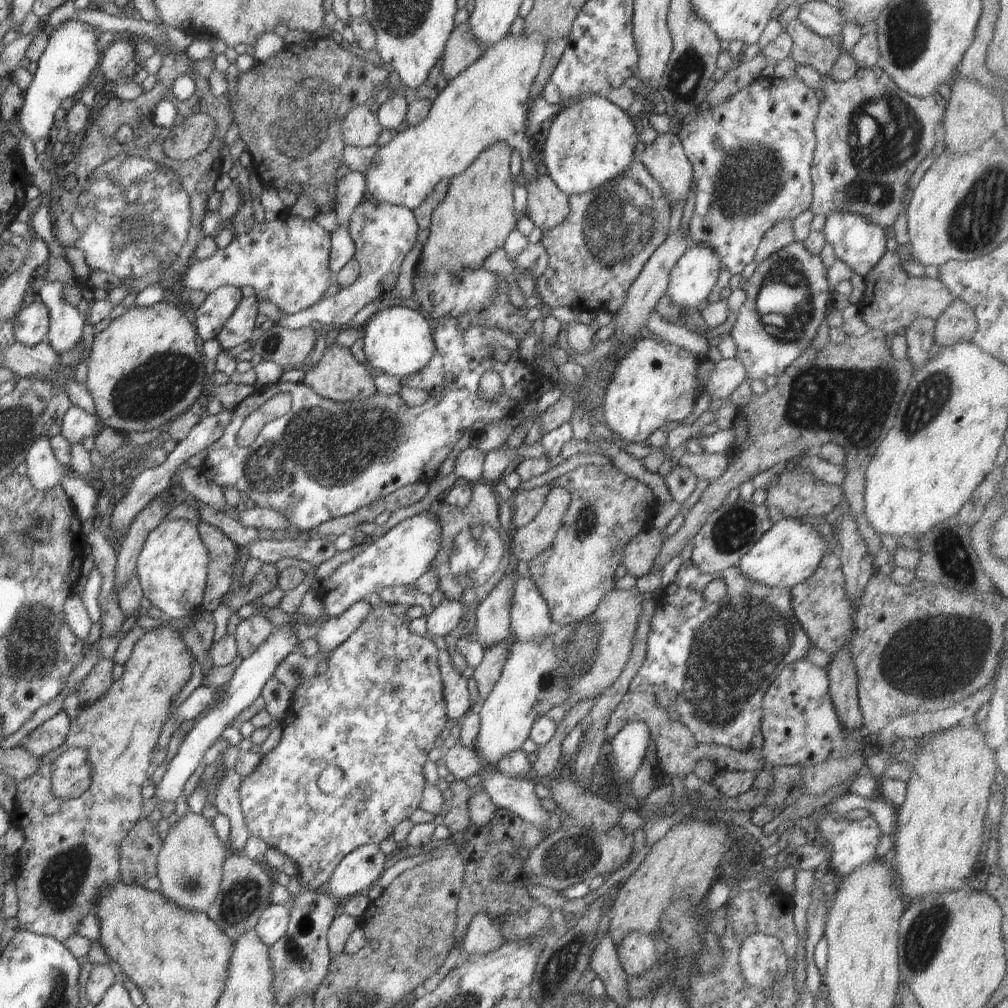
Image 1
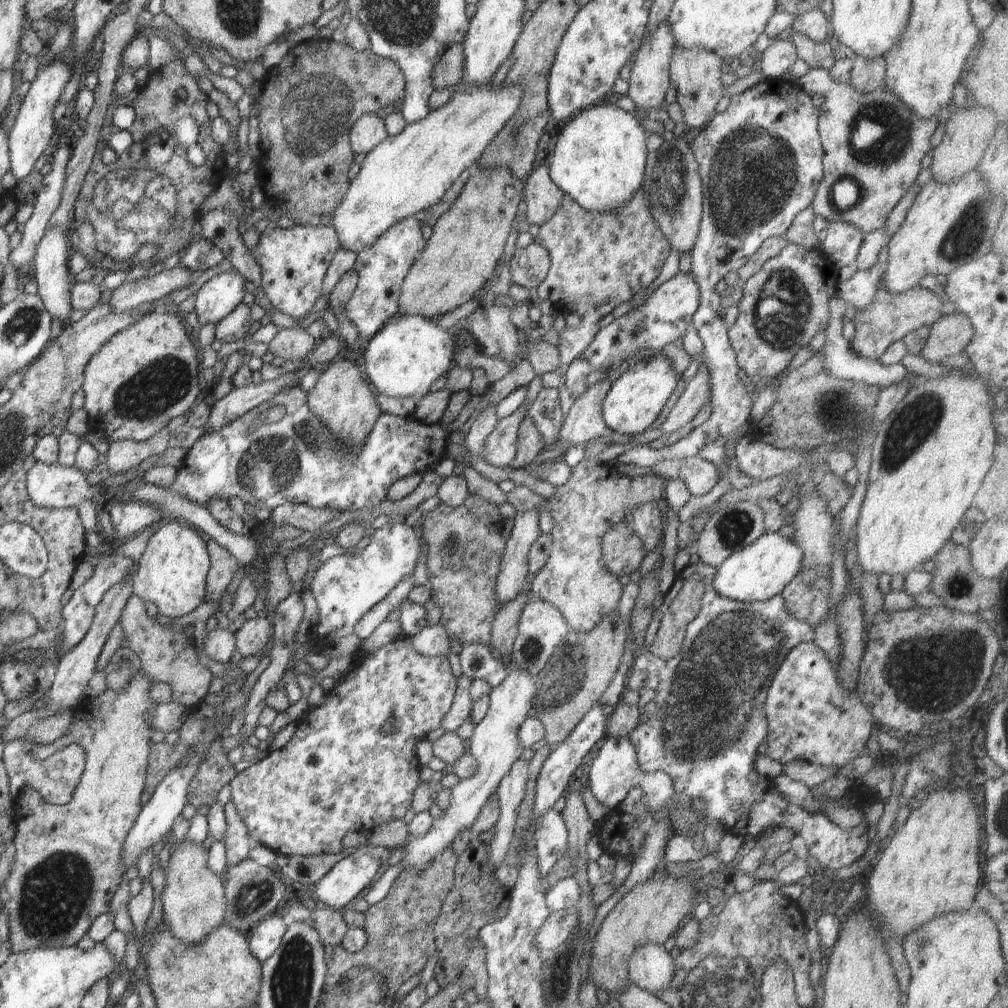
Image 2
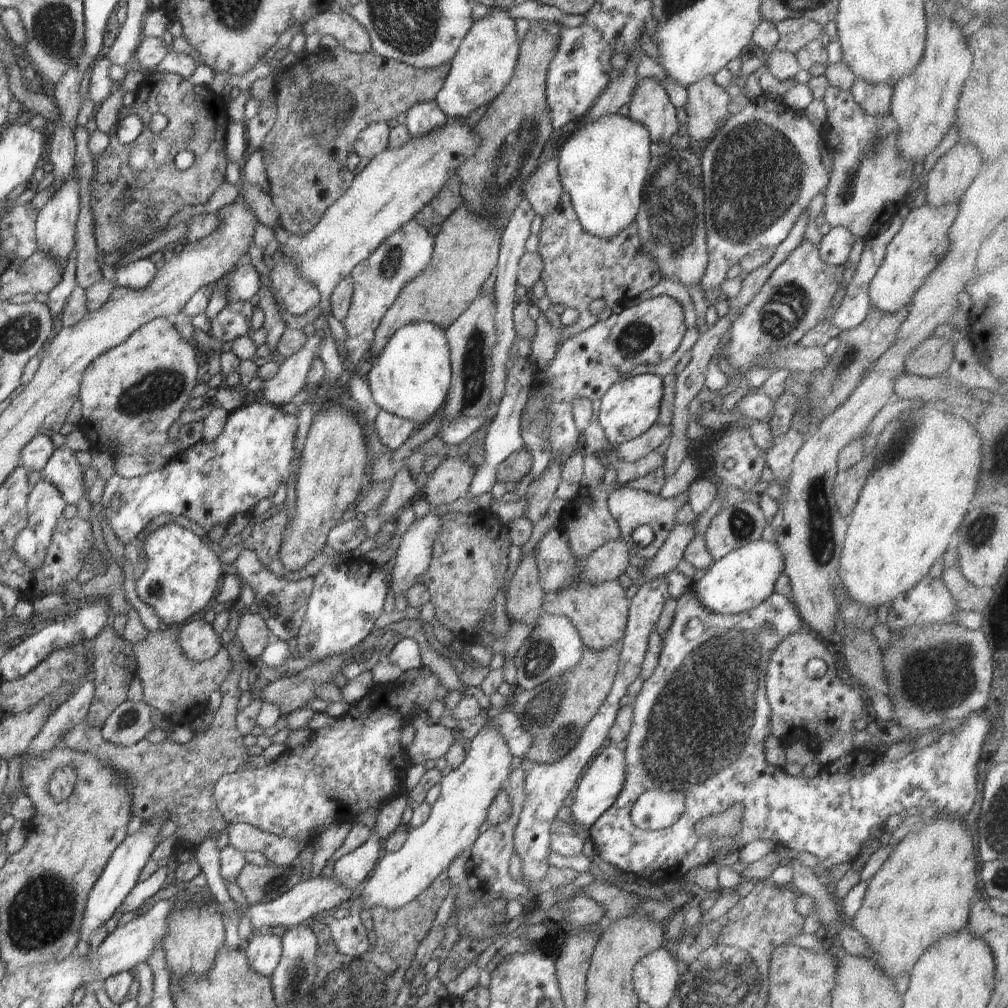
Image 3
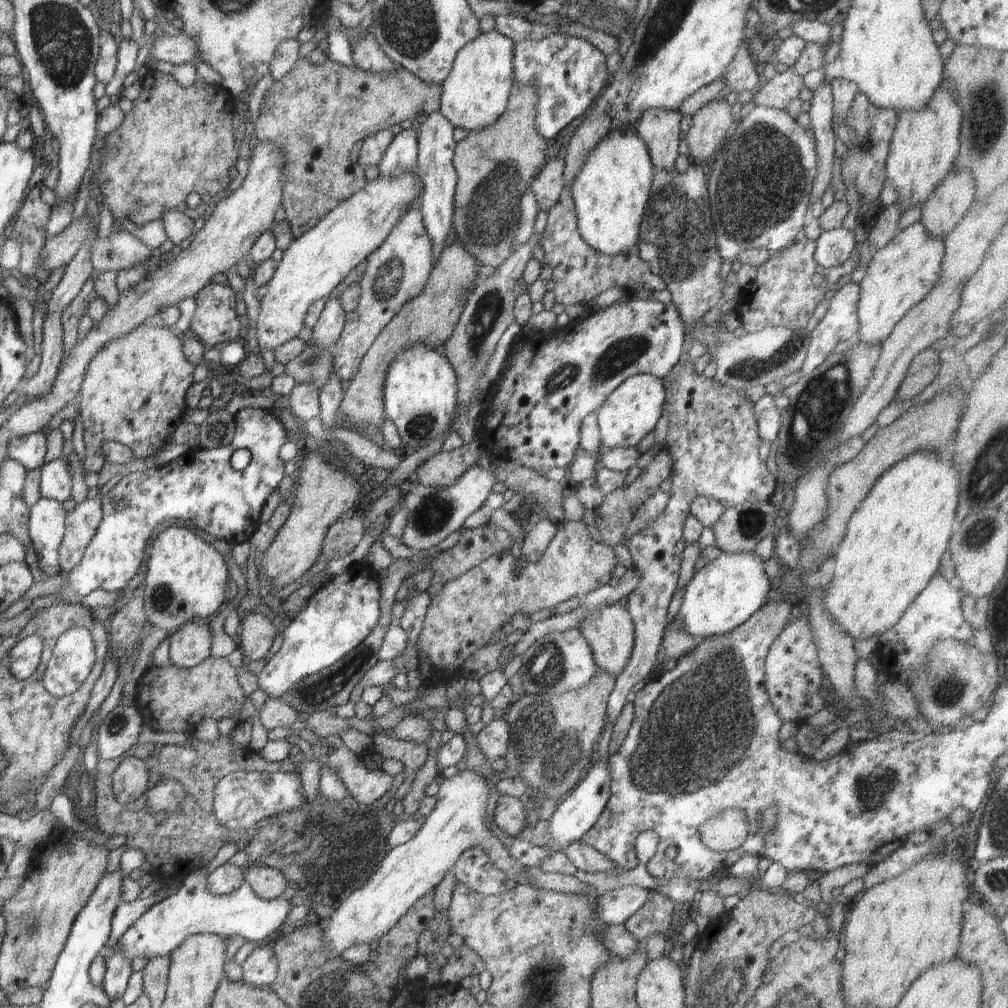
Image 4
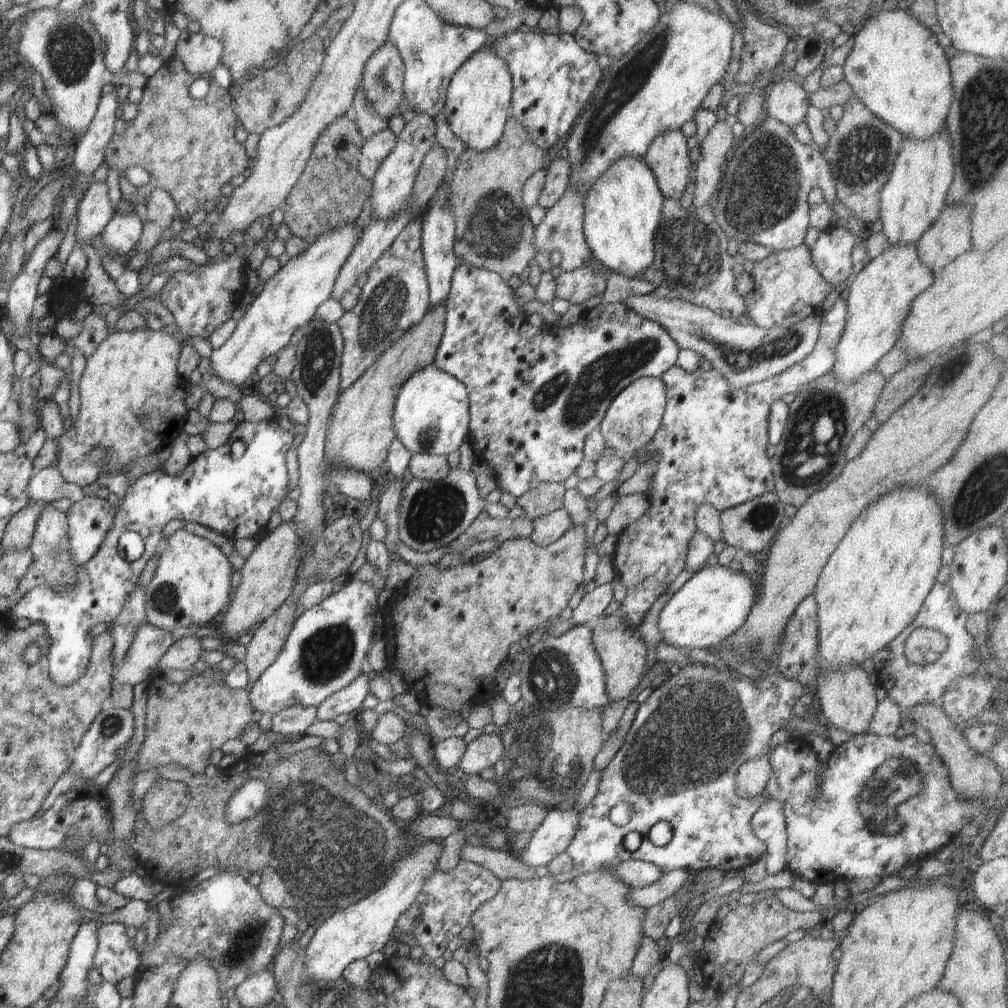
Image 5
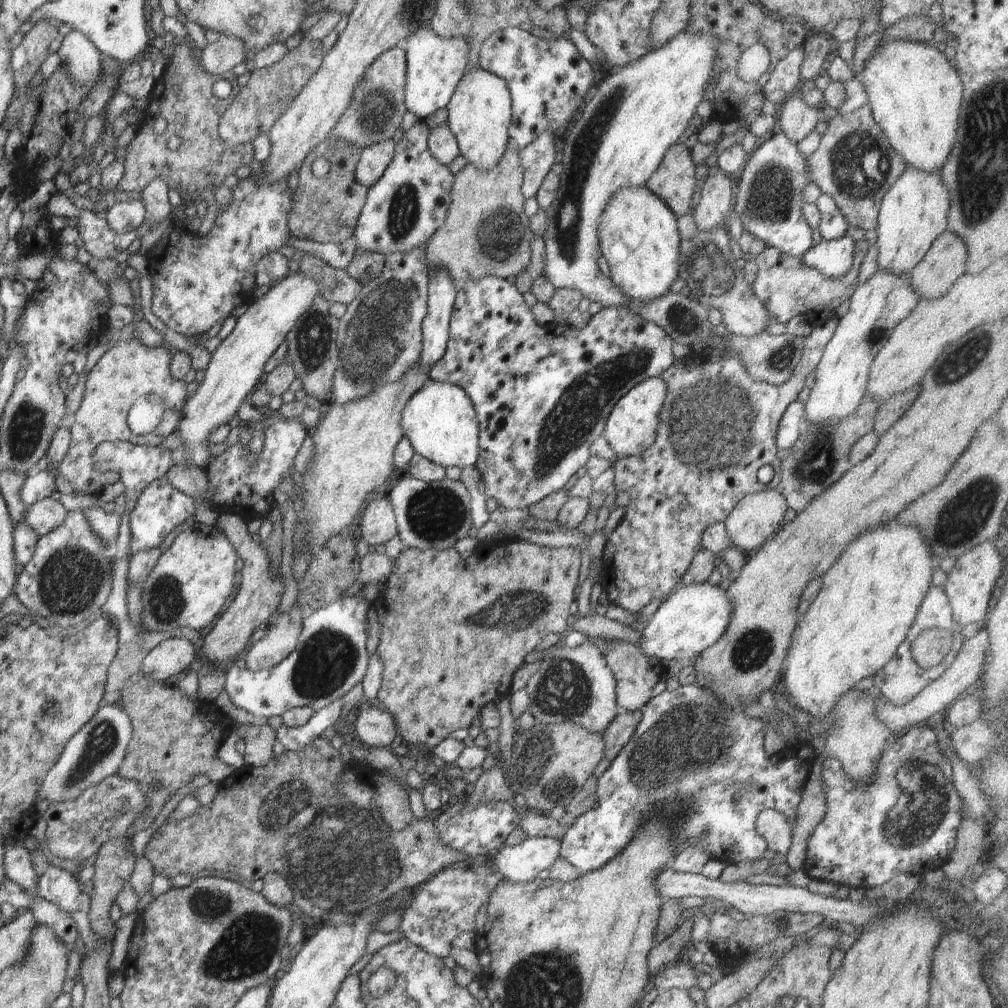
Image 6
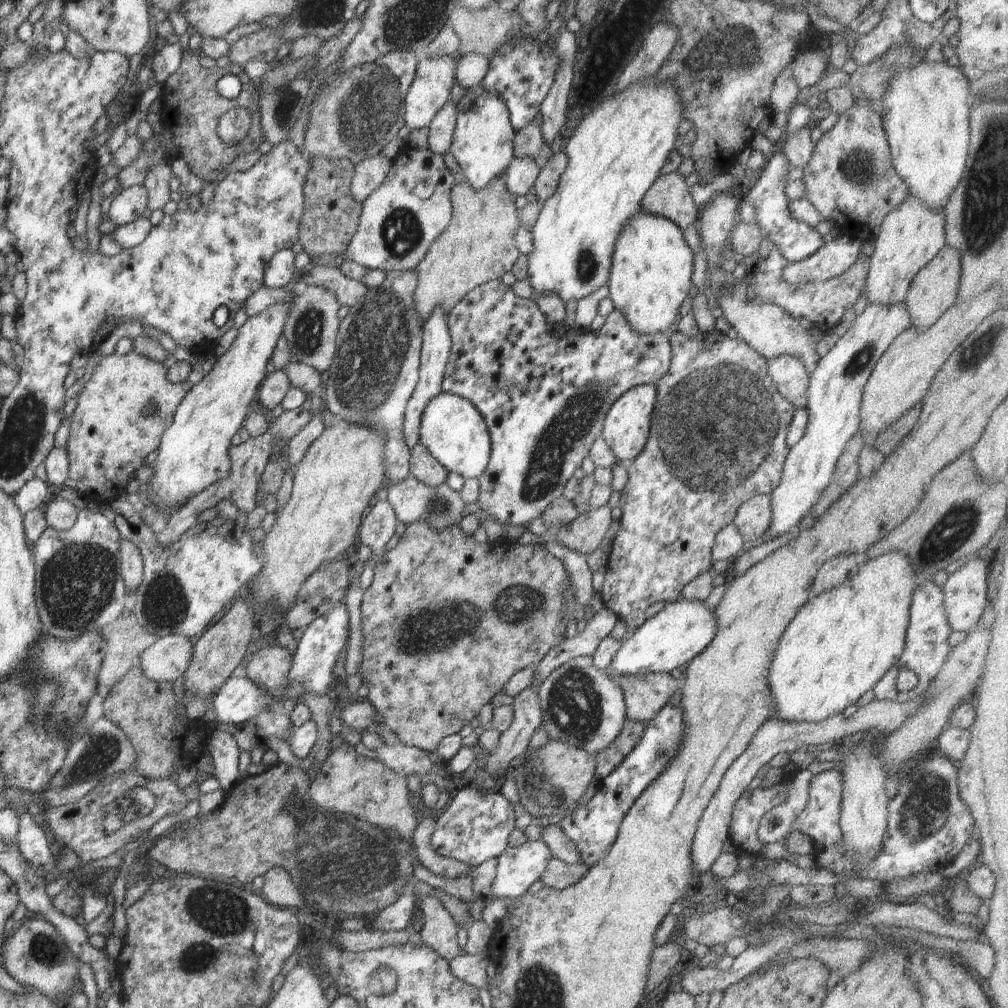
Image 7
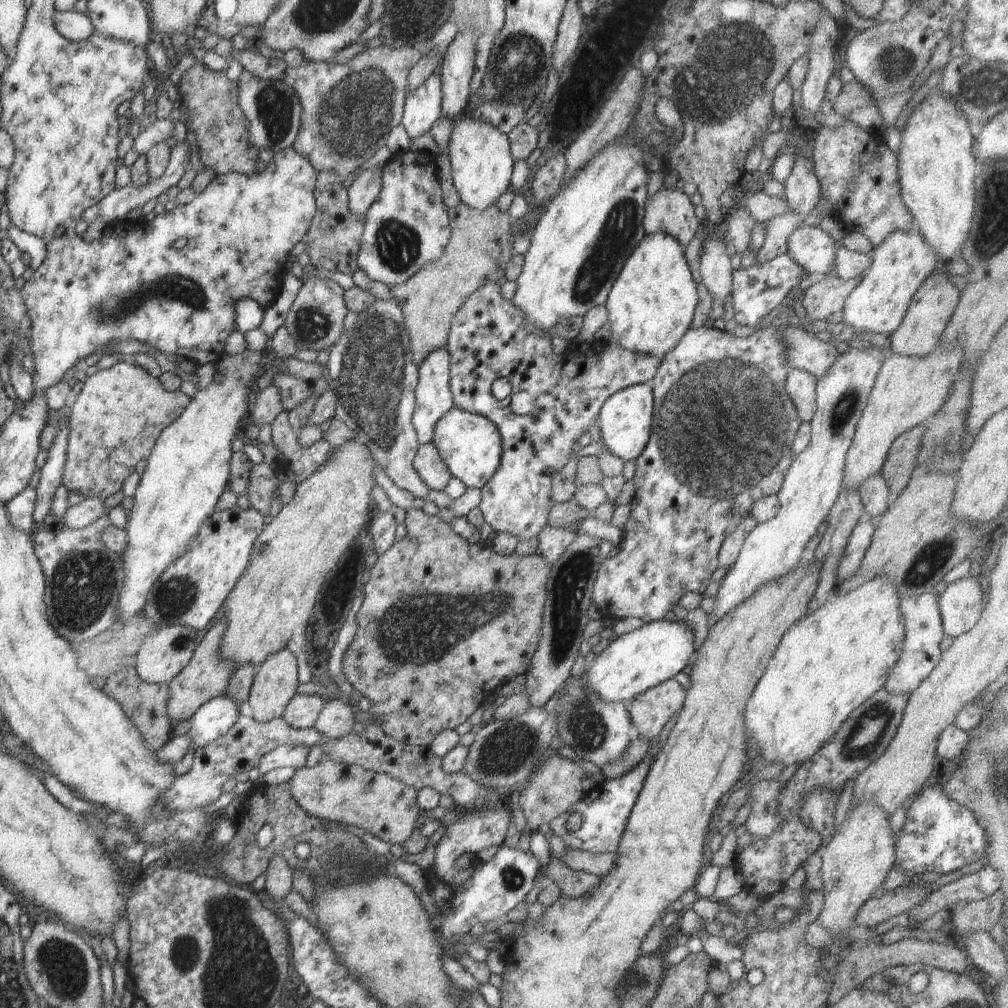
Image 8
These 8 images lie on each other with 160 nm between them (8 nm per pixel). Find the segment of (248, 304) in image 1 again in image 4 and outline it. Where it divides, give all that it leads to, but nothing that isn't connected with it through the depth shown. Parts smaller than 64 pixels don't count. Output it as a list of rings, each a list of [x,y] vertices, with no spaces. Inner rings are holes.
[[[210,282],[202,287],[195,298],[197,307],[192,316],[191,328],[188,333],[198,337],[208,347],[240,340],[241,324],[236,314],[236,295],[230,284],[225,286]]]

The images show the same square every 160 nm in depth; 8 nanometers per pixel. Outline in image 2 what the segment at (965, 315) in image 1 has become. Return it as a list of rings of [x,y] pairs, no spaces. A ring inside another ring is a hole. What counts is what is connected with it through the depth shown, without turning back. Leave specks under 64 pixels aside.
[[[959,311],[943,315],[930,328],[920,356],[931,364],[941,364],[948,357],[964,351],[973,338],[970,320]]]

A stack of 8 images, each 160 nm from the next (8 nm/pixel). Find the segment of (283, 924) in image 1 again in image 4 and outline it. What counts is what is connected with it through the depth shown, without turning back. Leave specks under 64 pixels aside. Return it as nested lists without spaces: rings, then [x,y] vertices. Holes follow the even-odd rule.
[[[272,944],[256,947],[242,963],[243,980],[255,987],[271,987],[279,966]]]

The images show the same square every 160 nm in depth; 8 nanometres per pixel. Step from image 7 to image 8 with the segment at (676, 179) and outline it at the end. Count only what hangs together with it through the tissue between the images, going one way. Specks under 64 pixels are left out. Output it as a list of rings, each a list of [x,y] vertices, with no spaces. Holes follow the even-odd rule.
[[[662,185],[653,196],[648,197],[645,206],[643,227],[646,234],[660,231],[668,233],[686,248],[694,235],[702,231],[703,222],[694,213],[696,202],[696,199],[690,198],[682,191],[681,185],[669,187]]]

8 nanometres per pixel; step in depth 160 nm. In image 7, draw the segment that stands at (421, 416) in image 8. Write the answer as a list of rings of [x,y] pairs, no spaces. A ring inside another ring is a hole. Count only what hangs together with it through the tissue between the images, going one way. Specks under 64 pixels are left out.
[[[434,307],[430,316],[422,325],[423,343],[421,346],[419,379],[408,399],[403,422],[403,437],[410,450],[419,443],[419,430],[424,407],[432,400],[432,397],[440,394],[440,391],[444,391],[442,379],[451,351],[451,336],[447,329],[446,314],[442,307]]]

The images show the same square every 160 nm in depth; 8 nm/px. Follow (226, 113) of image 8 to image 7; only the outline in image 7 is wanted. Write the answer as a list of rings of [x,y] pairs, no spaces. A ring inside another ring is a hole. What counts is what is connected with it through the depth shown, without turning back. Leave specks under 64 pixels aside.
[[[184,45],[183,57],[180,67],[169,76],[164,83],[164,92],[160,96],[161,124],[165,132],[172,136],[170,143],[163,150],[157,149],[157,143],[160,141],[158,135],[153,135],[148,141],[144,141],[141,151],[126,168],[120,169],[117,174],[118,186],[123,190],[134,185],[143,188],[143,184],[148,171],[154,165],[160,162],[171,163],[177,158],[182,158],[189,166],[189,170],[200,178],[202,183],[213,183],[217,176],[221,176],[228,164],[232,164],[240,154],[250,154],[256,152],[258,146],[265,141],[261,128],[258,128],[258,142],[252,144],[235,144],[227,145],[218,136],[217,124],[219,118],[228,112],[231,108],[244,107],[251,112],[252,125],[260,124],[260,115],[258,113],[258,96],[259,92],[253,85],[251,79],[245,74],[243,66],[232,64],[216,64],[212,68],[207,68],[200,64],[197,51]],[[231,74],[240,79],[243,91],[235,99],[227,99],[220,96],[216,90],[216,82],[221,76]]]

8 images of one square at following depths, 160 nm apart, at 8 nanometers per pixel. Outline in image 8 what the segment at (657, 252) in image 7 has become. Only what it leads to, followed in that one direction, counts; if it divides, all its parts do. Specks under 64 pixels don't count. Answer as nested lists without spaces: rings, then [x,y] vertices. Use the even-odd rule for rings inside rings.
[[[662,231],[645,234],[631,251],[605,302],[612,338],[620,347],[656,355],[662,362],[691,328],[698,295],[684,251],[683,244]]]

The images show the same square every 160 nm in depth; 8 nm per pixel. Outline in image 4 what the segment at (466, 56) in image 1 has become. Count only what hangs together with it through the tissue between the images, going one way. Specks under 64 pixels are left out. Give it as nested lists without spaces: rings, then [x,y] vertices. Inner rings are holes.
[[[299,57],[296,66],[284,78],[273,82],[264,97],[265,104],[260,107],[258,121],[250,127],[255,142],[276,145],[285,158],[281,204],[286,212],[285,220],[291,226],[293,238],[297,239],[314,228],[337,204],[365,185],[367,179],[364,169],[359,163],[349,159],[350,150],[358,140],[390,129],[393,124],[400,124],[407,118],[412,121],[419,115],[426,117],[432,112],[438,112],[440,101],[440,84],[425,83],[402,65],[394,66],[394,70],[385,75],[365,71],[358,65],[342,65],[332,59],[316,66],[305,57]]]

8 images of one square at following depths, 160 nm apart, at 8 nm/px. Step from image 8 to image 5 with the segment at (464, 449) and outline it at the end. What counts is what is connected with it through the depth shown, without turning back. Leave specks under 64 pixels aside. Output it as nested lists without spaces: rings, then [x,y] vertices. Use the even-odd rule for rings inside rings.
[[[434,363],[416,371],[406,383],[402,383],[397,394],[393,423],[395,435],[398,440],[411,452],[411,454],[442,455],[447,456],[464,442],[469,432],[469,394],[466,387],[451,374],[440,370]]]

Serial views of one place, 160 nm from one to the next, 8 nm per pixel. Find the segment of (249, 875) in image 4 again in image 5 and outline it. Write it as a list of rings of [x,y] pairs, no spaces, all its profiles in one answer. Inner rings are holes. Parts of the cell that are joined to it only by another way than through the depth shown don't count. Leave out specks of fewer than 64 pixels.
[[[262,867],[258,874],[261,881],[257,889],[266,904],[277,909],[279,907],[296,909],[299,902],[290,894],[282,877],[273,868]]]

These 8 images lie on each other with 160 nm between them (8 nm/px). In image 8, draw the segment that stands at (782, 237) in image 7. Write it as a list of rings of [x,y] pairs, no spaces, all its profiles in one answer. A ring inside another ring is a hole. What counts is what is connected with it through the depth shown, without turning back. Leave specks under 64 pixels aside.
[[[798,227],[787,242],[790,258],[815,278],[830,276],[834,268],[837,245],[832,237],[820,227]]]

